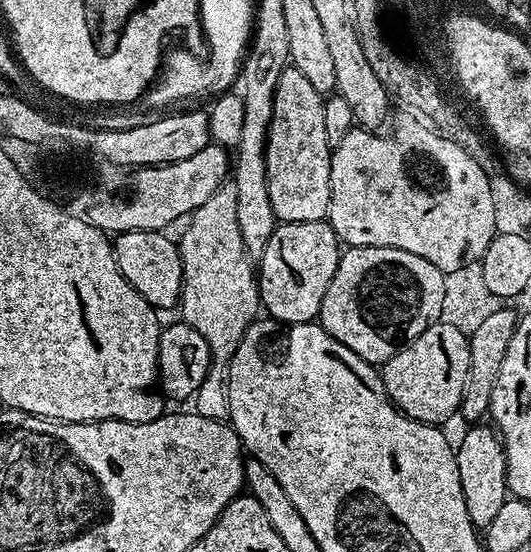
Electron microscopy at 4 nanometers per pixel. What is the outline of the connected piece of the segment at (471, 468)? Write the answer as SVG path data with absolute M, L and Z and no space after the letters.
M477 423L462 435L461 442L456 442L455 452L459 483L463 487L463 503L467 503L467 515L471 515L473 524L483 531L510 496L505 448L501 445L501 438L488 424Z

